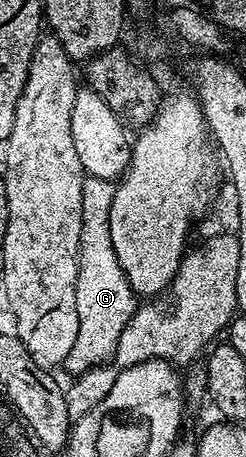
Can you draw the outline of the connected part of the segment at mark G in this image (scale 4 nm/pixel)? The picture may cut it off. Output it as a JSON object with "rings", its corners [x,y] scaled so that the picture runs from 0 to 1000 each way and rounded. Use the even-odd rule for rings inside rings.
{"rings":[[[346,385],[333,400],[333,514],[325,516],[325,573],[317,575],[317,619],[309,621],[309,670],[317,672],[317,737],[289,761],[280,781],[264,786],[256,805],[280,807],[293,821],[337,821],[390,805],[394,799],[419,799],[451,792],[472,779],[472,761],[480,759],[480,742],[496,733],[496,724],[528,707],[528,698],[553,687],[561,674],[561,652],[553,639],[528,628],[528,619],[512,611],[512,602],[496,593],[496,584],[480,575],[480,558],[463,549],[463,540],[447,532],[447,453],[463,444],[463,427],[472,425],[472,405],[431,392],[398,392],[394,387]]]}

